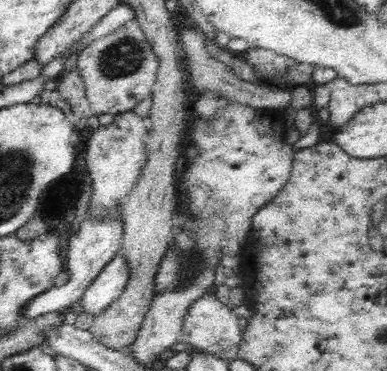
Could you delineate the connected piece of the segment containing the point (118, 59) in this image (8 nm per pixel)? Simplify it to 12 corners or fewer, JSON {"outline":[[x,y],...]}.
{"outline":[[133,18],[83,48],[93,113],[133,110],[158,61]]}

